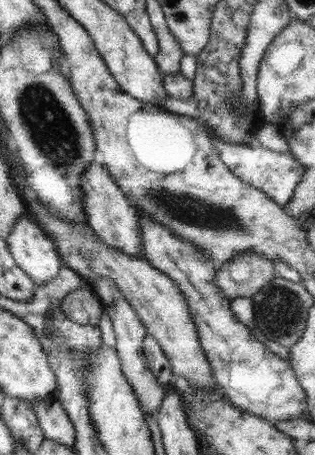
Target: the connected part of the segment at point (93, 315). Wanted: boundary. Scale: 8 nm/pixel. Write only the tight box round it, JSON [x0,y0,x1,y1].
[59,279,103,326]

